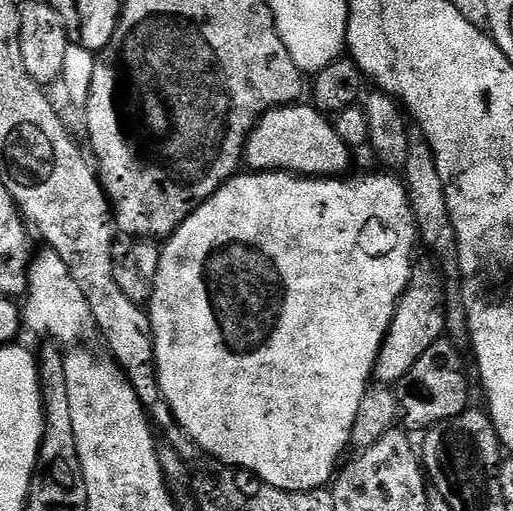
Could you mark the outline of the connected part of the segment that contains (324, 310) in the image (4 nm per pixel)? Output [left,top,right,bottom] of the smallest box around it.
[150,170,418,492]

